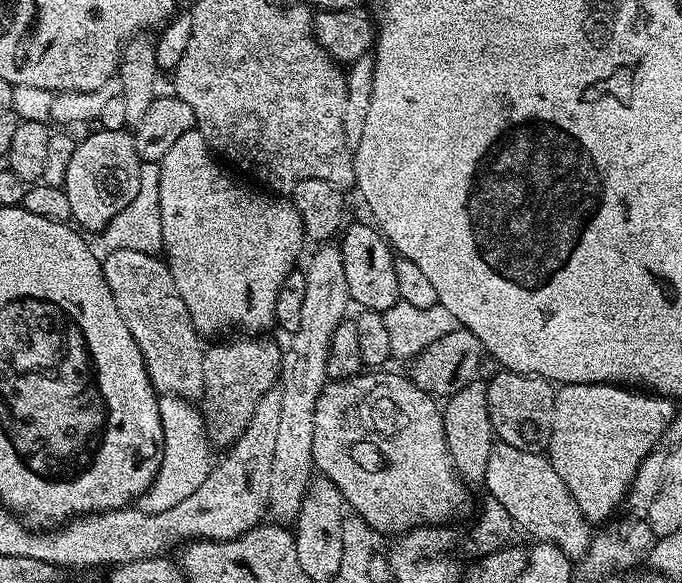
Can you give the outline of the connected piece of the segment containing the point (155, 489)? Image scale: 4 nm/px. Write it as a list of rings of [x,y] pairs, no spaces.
[[[161,395],[159,402],[164,446],[160,454],[160,469],[152,479],[152,485],[148,487],[148,491],[138,501],[139,507],[145,512],[161,512],[170,510],[170,506],[178,506],[182,498],[194,494],[194,490],[202,486],[202,482],[214,467],[213,449],[210,447],[204,427],[203,415],[197,405],[173,395]]]

